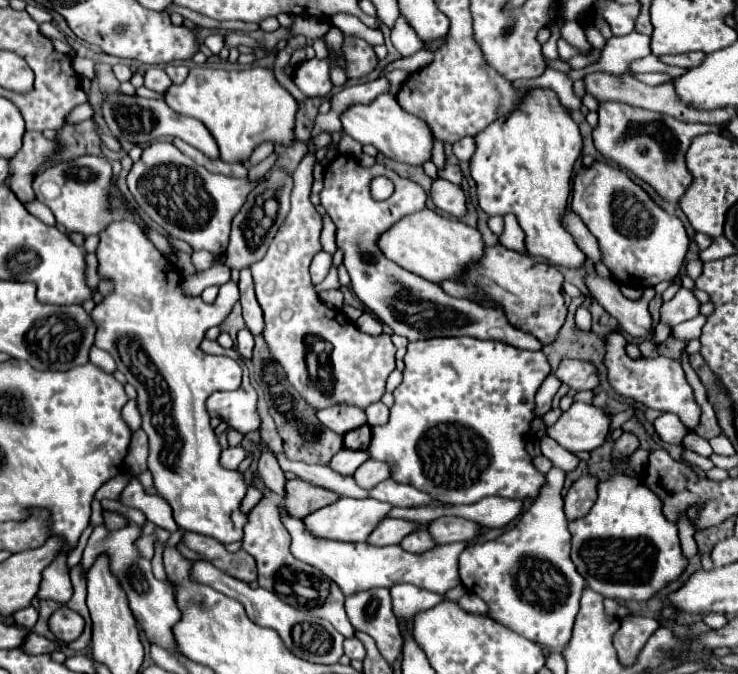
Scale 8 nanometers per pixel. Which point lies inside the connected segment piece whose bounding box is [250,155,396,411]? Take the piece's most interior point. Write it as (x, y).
(327, 360)

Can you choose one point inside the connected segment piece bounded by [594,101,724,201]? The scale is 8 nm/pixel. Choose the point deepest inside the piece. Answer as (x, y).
(651, 145)

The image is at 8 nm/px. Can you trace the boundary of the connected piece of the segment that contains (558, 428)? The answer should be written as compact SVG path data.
M572 403L568 411L548 429L548 435L572 453L592 451L604 443L608 435L608 415L586 403Z

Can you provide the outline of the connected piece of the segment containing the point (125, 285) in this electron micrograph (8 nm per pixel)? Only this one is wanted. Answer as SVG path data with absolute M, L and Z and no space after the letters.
M130 221L112 223L106 231L102 231L96 255L98 273L114 281L114 293L104 297L104 301L92 311L92 319L98 327L94 345L108 351L114 357L118 371L122 371L128 383L136 387L136 403L142 415L142 429L150 439L148 469L154 477L158 495L170 503L178 527L214 537L224 545L240 541L242 527L246 523L246 515L240 511L240 501L246 495L246 483L240 473L220 467L218 459L222 449L210 427L210 417L204 403L212 391L238 389L242 369L230 357L216 357L200 351L204 333L210 327L220 325L238 301L238 285L232 281L222 285L212 305L206 305L200 297L186 297L180 289L180 273L176 265L168 263L152 245L152 241L140 231L140 227Z

